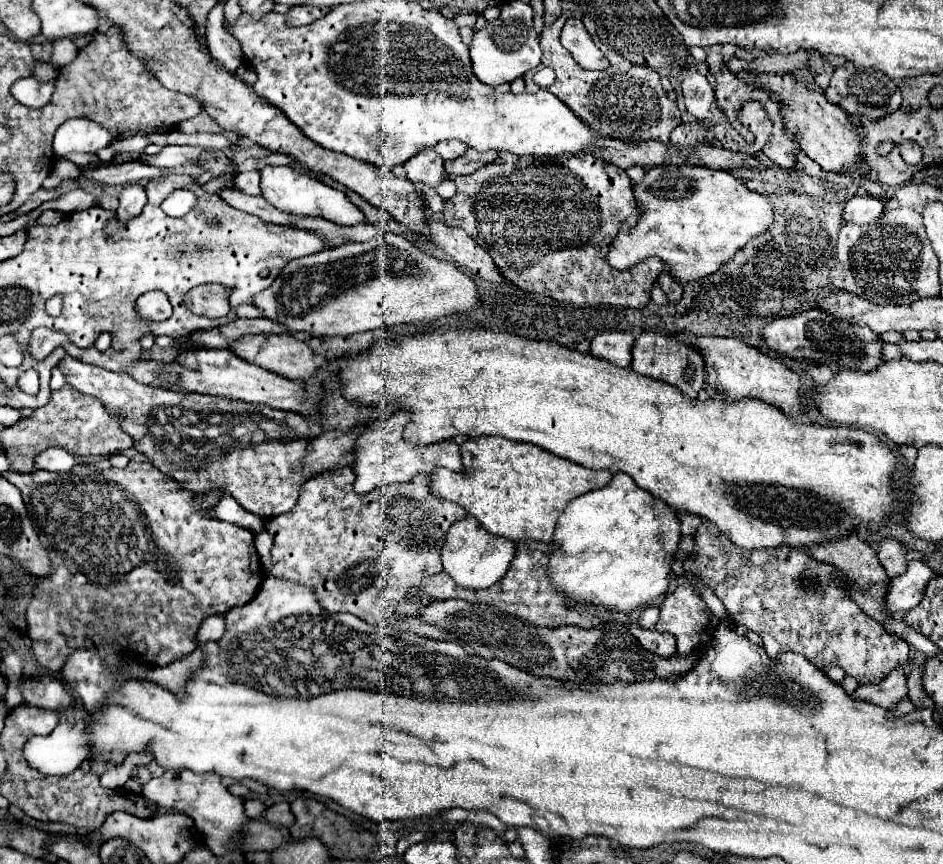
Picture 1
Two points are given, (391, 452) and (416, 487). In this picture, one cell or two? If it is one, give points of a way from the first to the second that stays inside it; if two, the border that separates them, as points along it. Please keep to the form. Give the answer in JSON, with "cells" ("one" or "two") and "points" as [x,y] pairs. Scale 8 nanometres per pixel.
{"cells":"two","points":[[351,466],[355,475],[354,491],[360,495],[369,493],[384,485],[405,483],[420,473],[428,475]]}

